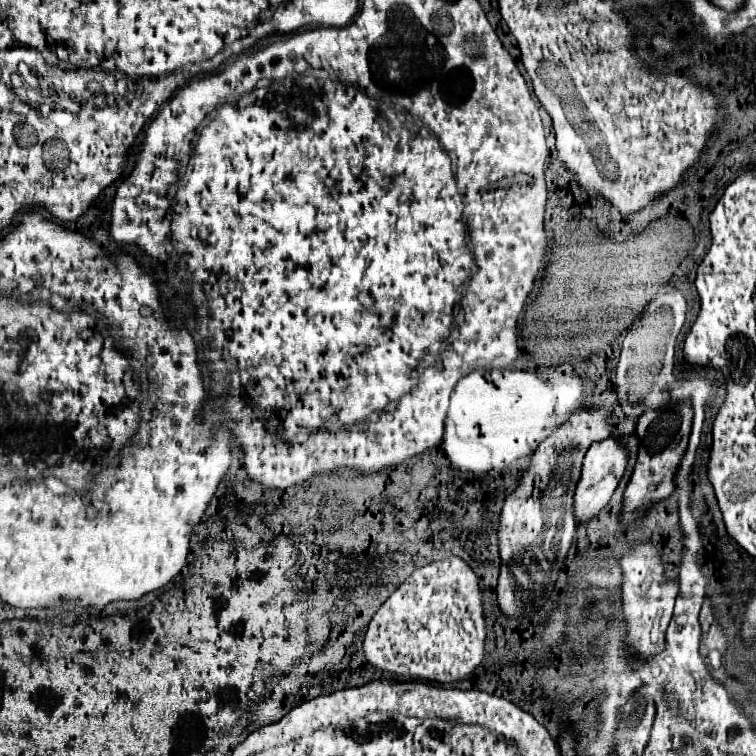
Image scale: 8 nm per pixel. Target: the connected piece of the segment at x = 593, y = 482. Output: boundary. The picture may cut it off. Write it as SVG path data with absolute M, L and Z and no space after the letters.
M606 438L604 442L592 444L592 448L588 450L588 454L584 458L582 476L580 476L580 480L576 484L576 492L574 492L574 518L578 524L590 522L602 514L602 510L610 502L610 498L626 470L626 464L628 464L626 446L618 438Z

